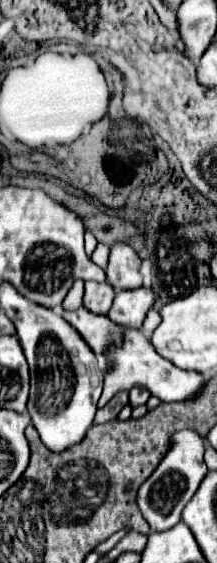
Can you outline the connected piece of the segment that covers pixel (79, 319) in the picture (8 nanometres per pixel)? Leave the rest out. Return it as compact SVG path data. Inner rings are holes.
M79 308L73 312L63 310L61 316L85 338L85 342L91 346L91 350L95 352L97 358L101 358L105 354L105 350L111 342L121 340L121 326L109 322L107 316L91 314L85 308Z

